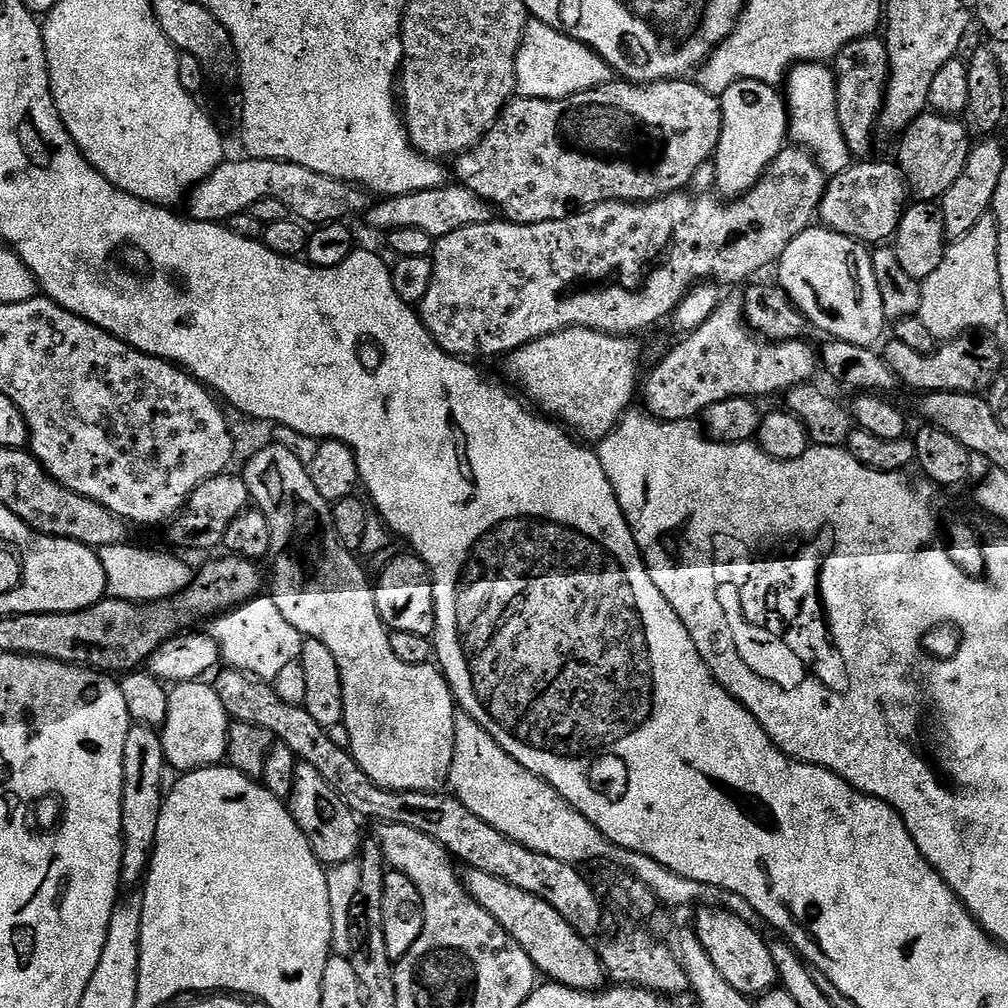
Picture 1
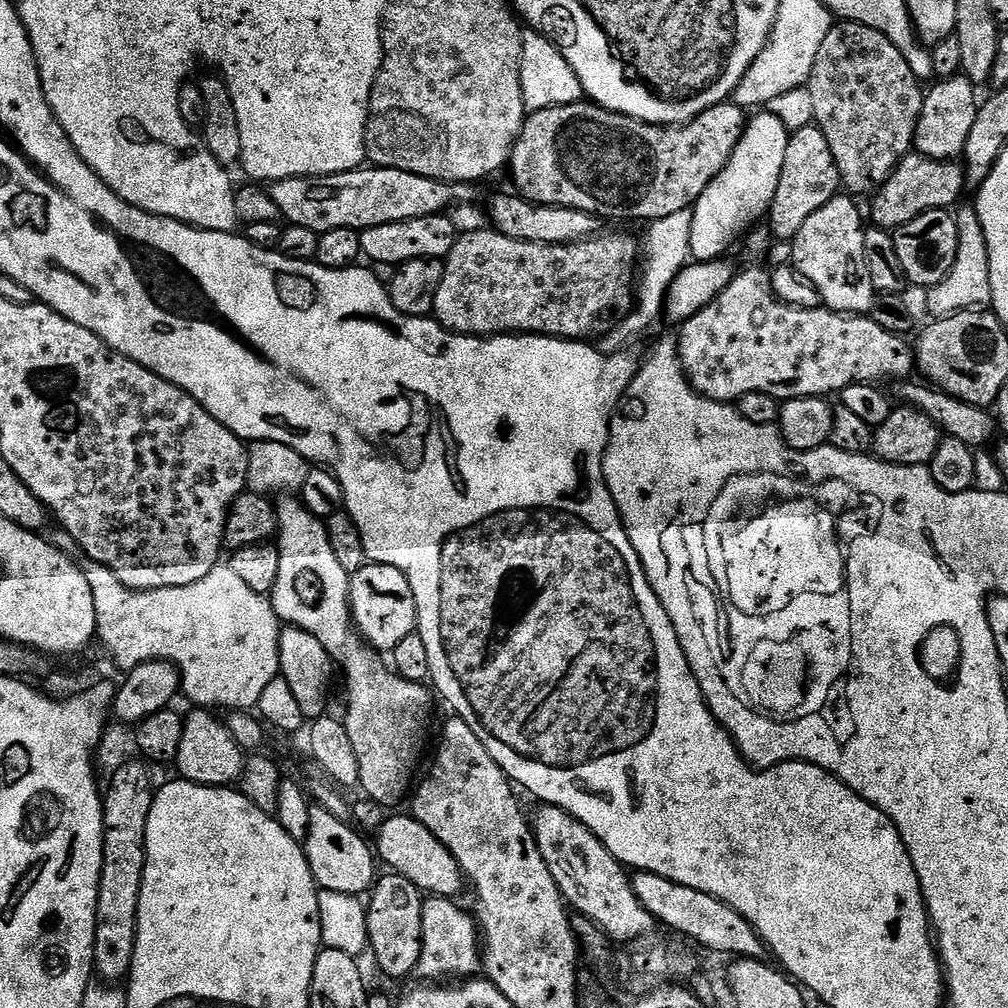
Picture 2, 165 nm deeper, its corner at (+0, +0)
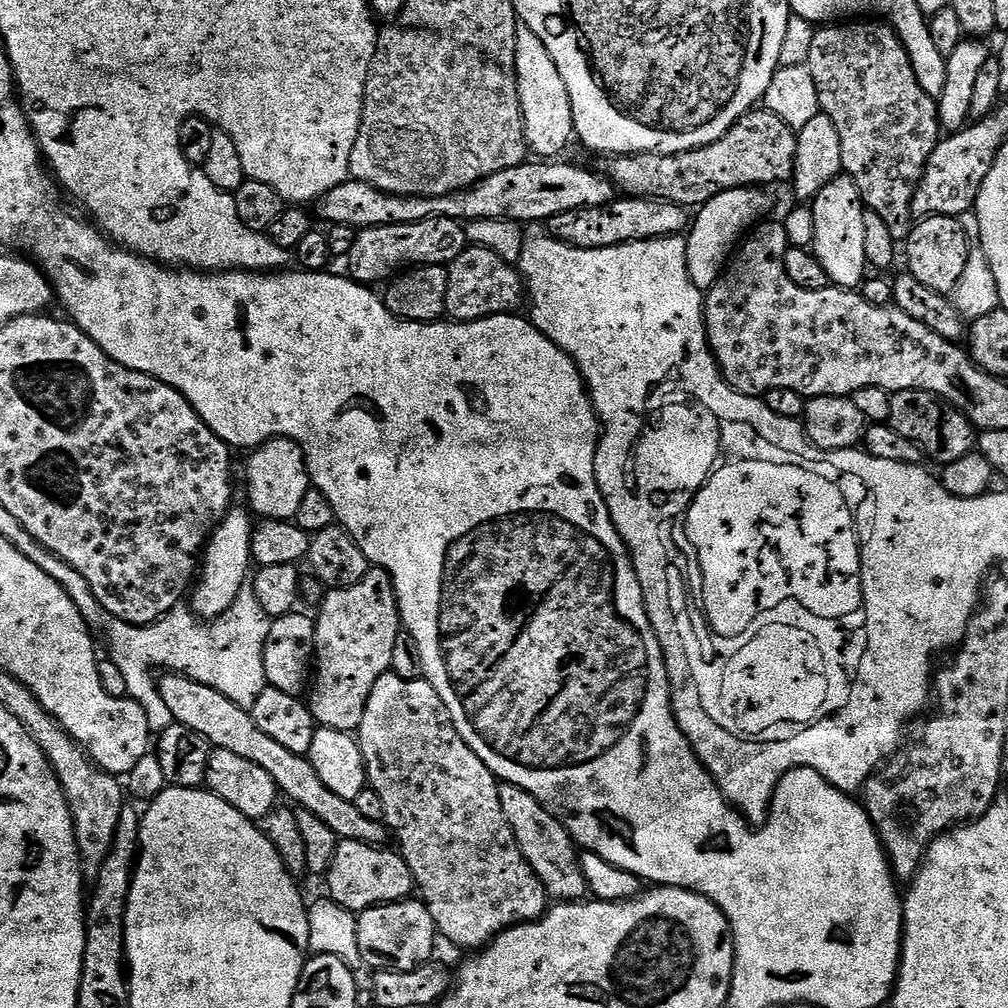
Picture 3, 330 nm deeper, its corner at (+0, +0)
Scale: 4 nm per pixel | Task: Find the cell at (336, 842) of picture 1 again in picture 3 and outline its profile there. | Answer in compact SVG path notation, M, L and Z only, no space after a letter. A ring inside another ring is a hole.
M340 840L337 843L334 862L326 873L327 880L327 895L357 914L376 904L389 904L411 897L414 892L412 875L399 851L392 849L391 852L388 846L363 844L353 840Z

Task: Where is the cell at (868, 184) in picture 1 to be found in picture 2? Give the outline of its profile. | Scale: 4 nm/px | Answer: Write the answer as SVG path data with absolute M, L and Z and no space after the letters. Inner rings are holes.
M913 150L906 158L902 158L888 181L871 197L871 223L878 228L895 230L906 226L906 222L914 222L918 214L943 208L955 209L961 203L959 200L964 188L966 189L964 170L957 161L926 158L921 152Z

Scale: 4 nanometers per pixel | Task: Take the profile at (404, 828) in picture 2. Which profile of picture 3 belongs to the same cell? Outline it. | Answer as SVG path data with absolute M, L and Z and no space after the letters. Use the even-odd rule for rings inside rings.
M165 671L159 677L158 685L162 700L166 702L175 723L190 726L190 730L202 734L202 738L211 742L213 749L230 750L233 754L254 762L254 766L262 766L262 770L266 770L266 774L274 778L277 789L283 795L285 792L296 808L305 808L310 810L310 814L322 818L322 822L326 822L326 826L330 826L330 830L334 830L340 840L380 846L387 841L384 839L389 839L390 833L381 821L364 817L355 802L338 798L334 790L326 787L326 782L318 778L318 770L314 770L307 756L293 754L286 750L286 746L274 742L274 738L269 738L263 730L258 730L258 722L254 722L249 709L238 706L230 698L226 698L226 694L178 672Z

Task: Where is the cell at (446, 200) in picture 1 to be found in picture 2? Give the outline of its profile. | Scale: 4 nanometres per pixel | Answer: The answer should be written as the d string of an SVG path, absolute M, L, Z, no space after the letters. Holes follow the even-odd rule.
M502 192L489 198L488 216L492 219L491 227L495 231L506 234L506 238L518 238L518 242L573 244L574 242L592 239L602 228L601 217L586 214L586 210L536 204L533 200L525 200L519 194L506 196Z

